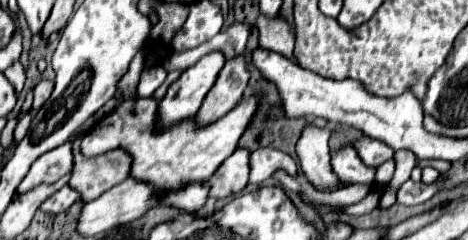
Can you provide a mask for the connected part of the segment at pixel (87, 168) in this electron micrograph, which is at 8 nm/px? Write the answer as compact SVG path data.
M79 136L73 142L74 167L69 185L75 187L75 191L79 191L81 195L81 201L87 203L97 199L103 191L127 179L131 157L125 151L115 149L87 159L80 151L83 138L84 136Z

